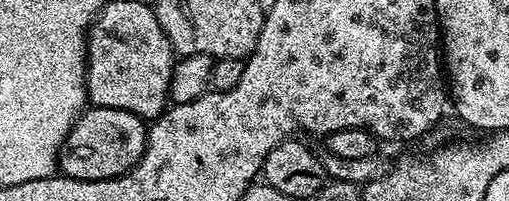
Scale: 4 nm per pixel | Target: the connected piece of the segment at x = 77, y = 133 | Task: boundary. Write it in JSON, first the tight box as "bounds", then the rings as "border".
{"bounds":[58,105,147,182],"border":[[[91,105],[82,111],[68,132],[58,156],[59,171],[65,177],[99,182],[119,178],[129,172],[144,156],[147,123],[132,112],[120,108]]]}

